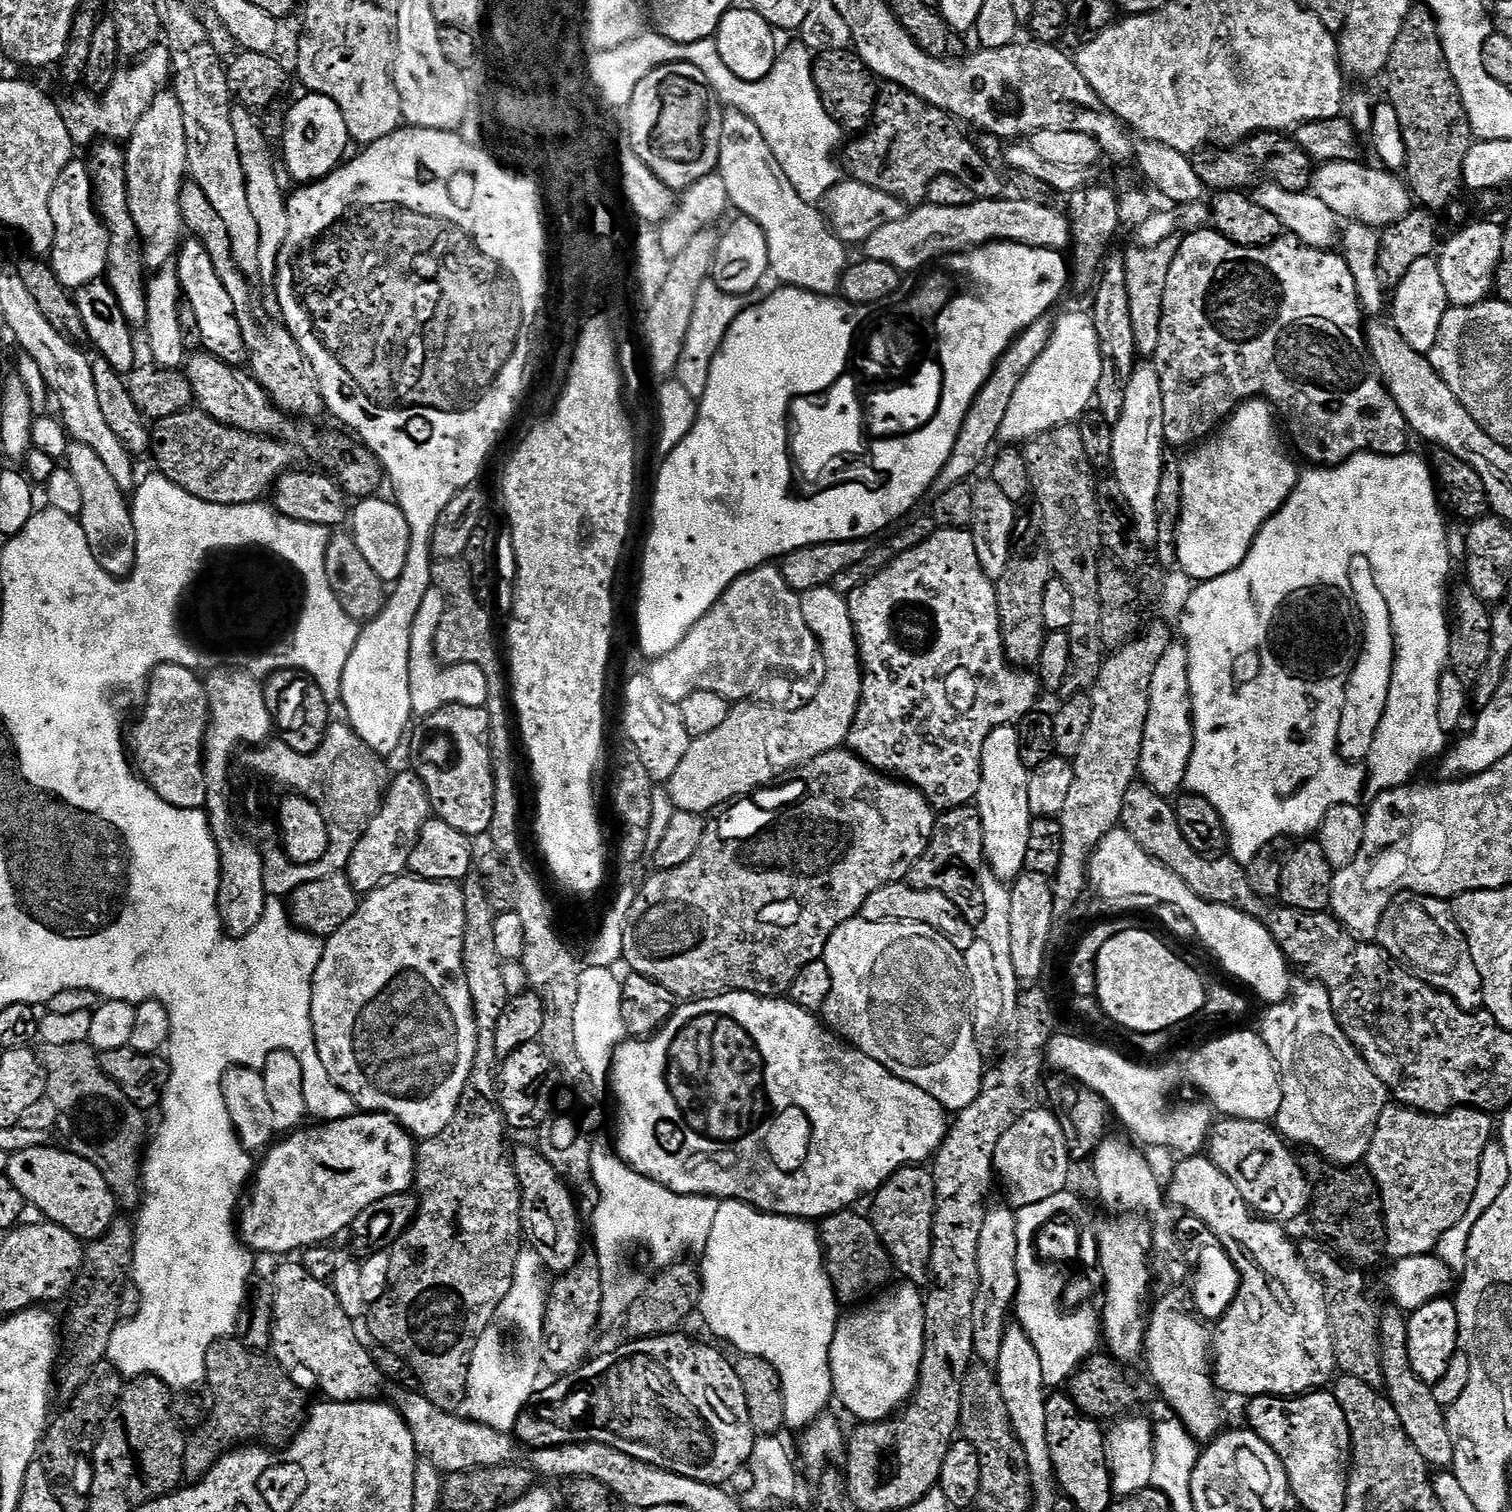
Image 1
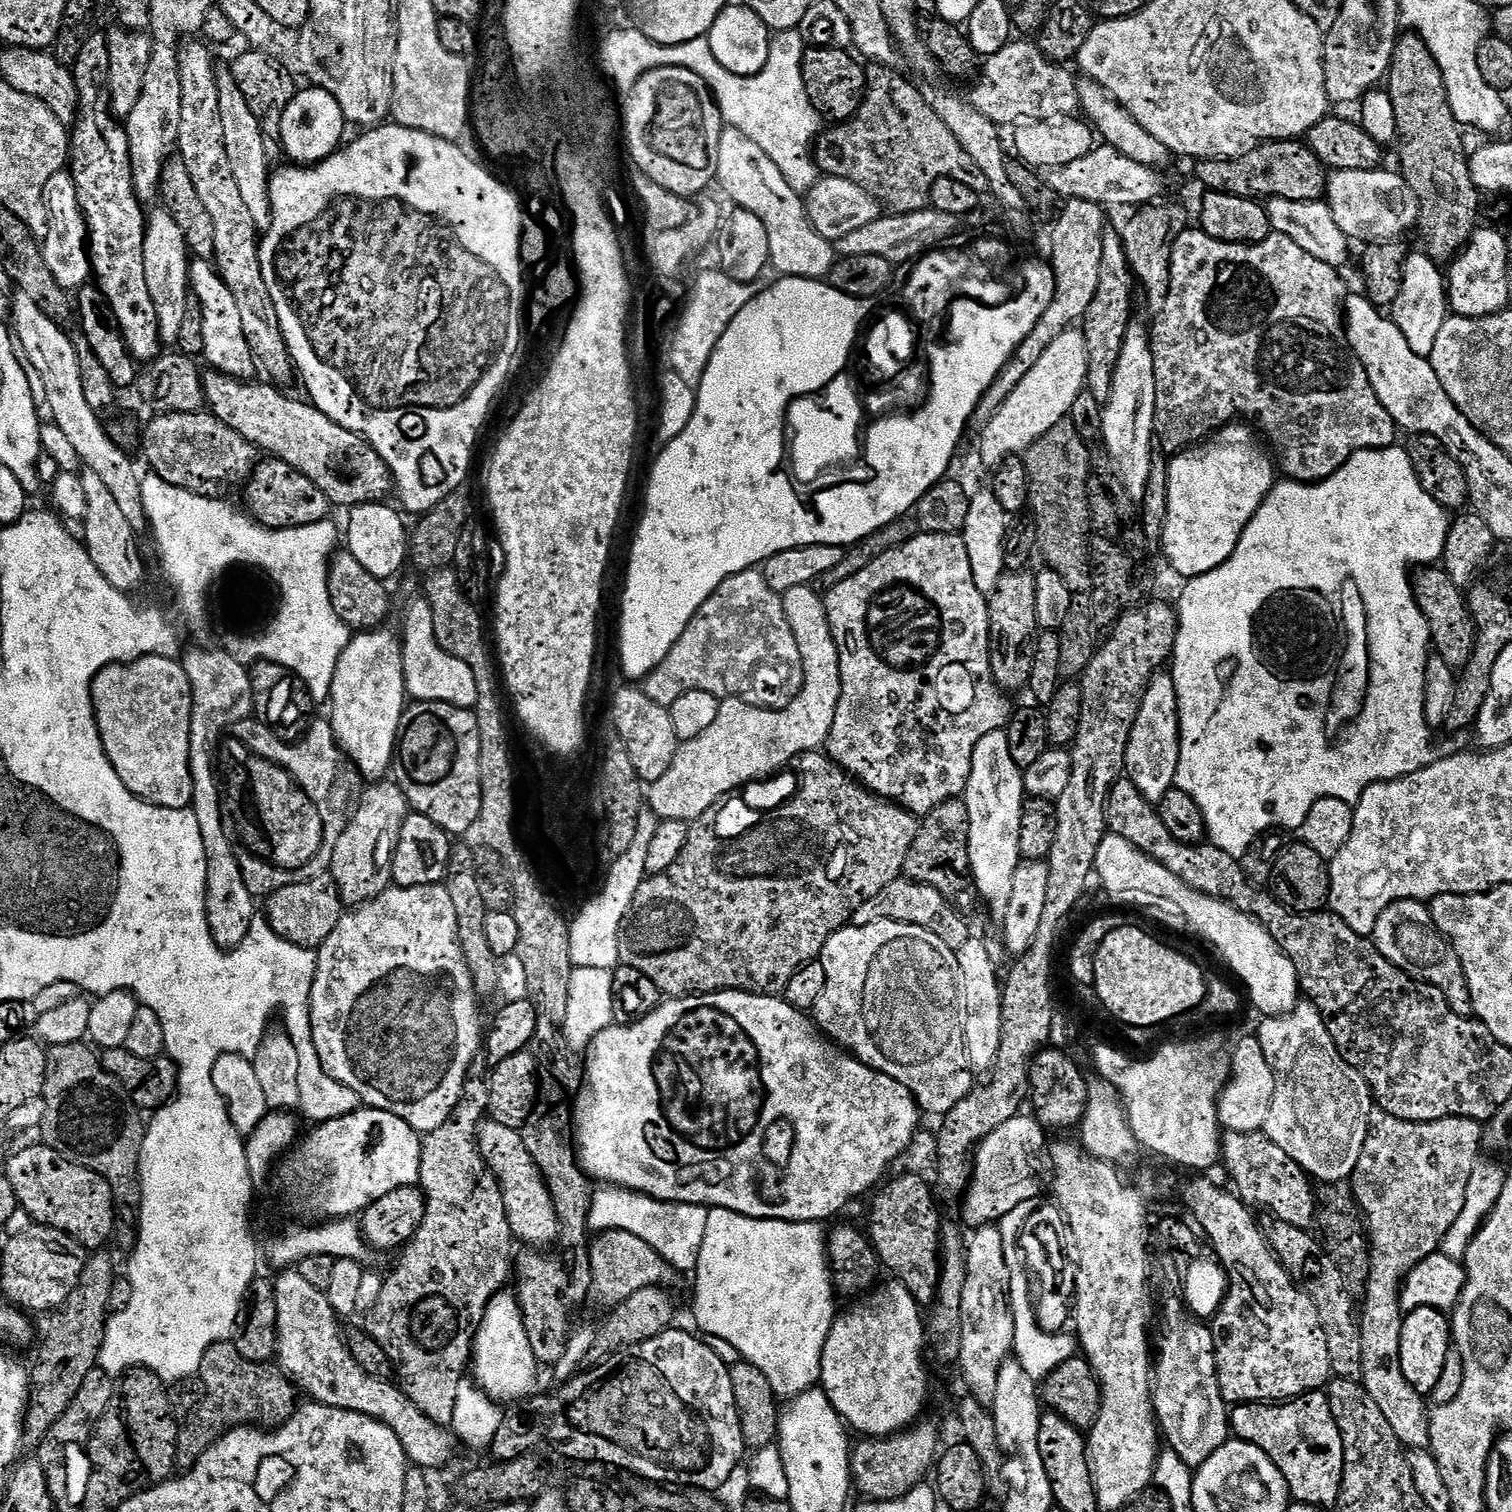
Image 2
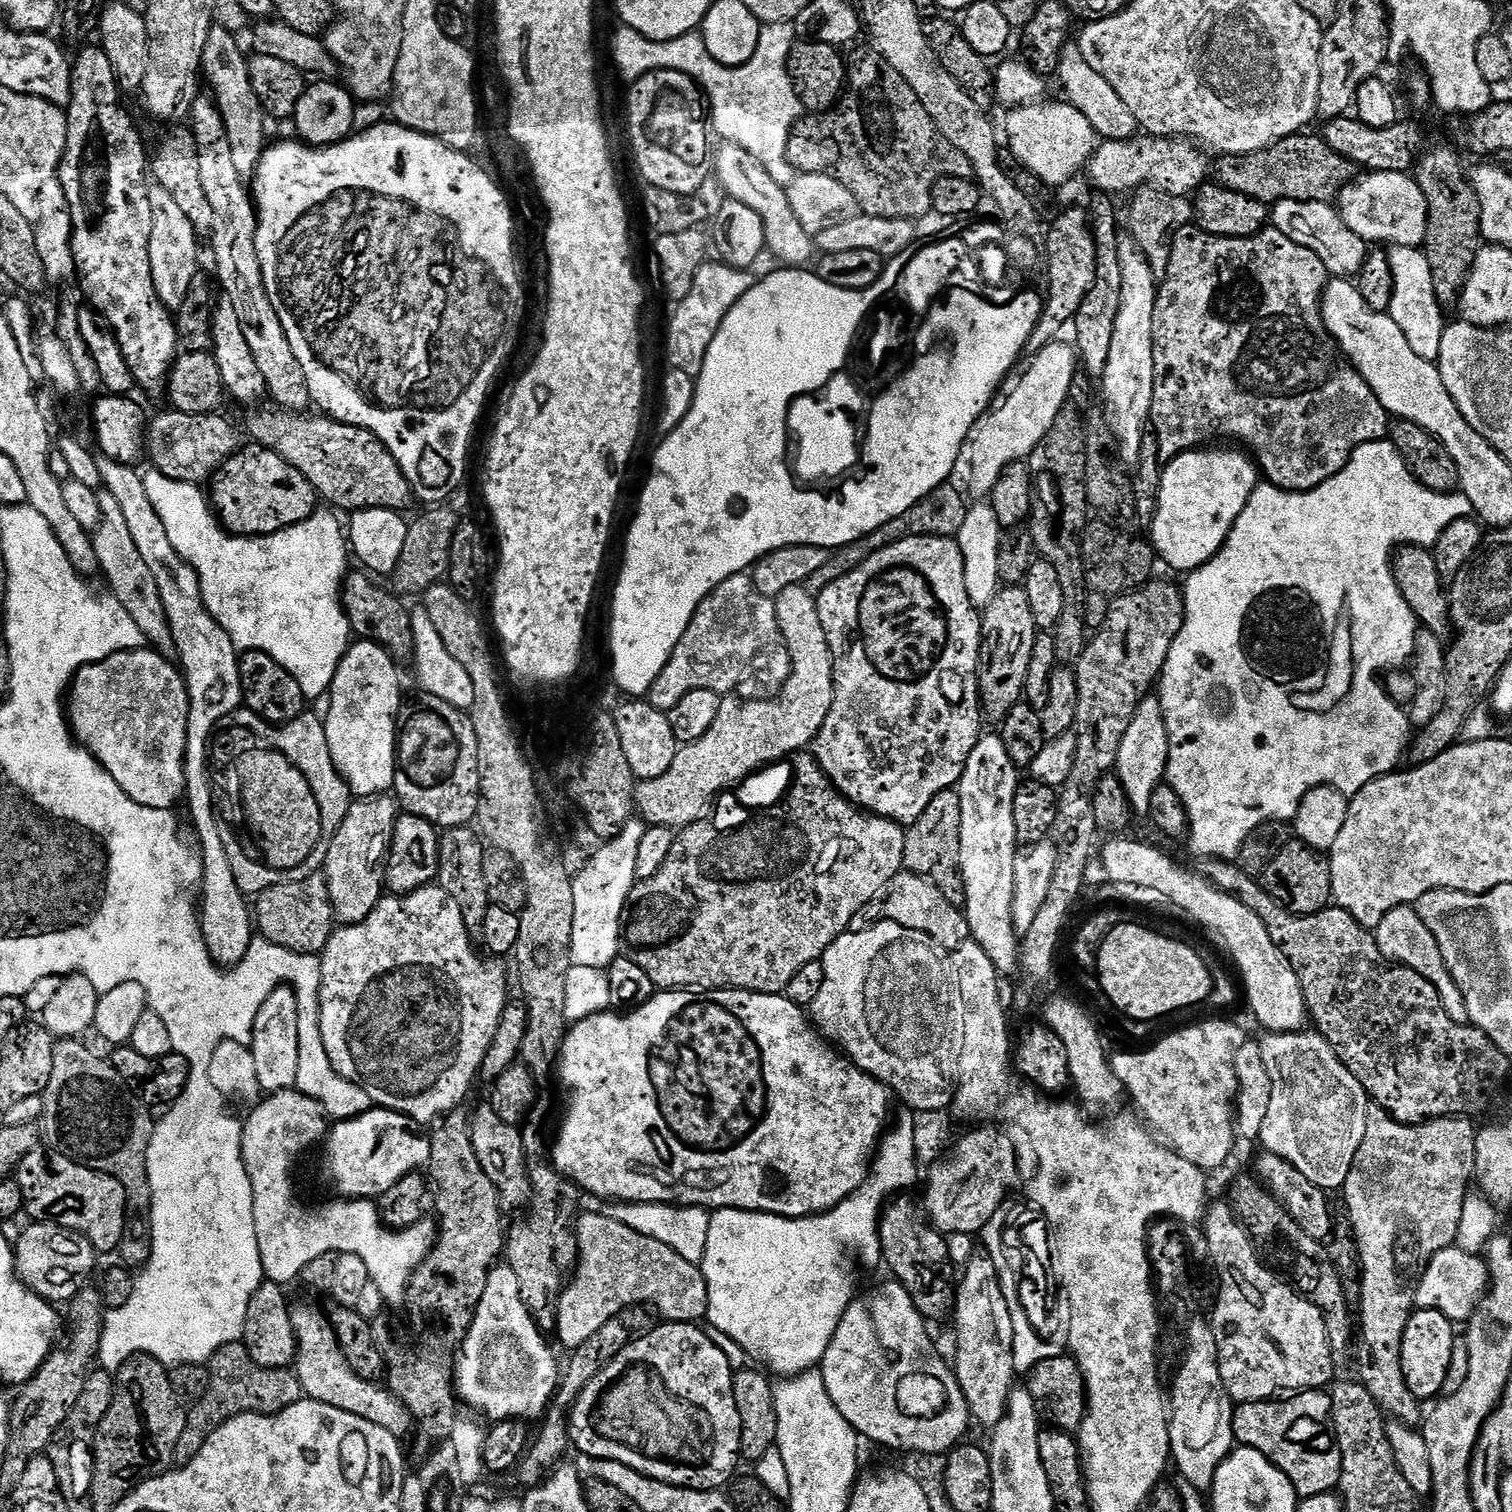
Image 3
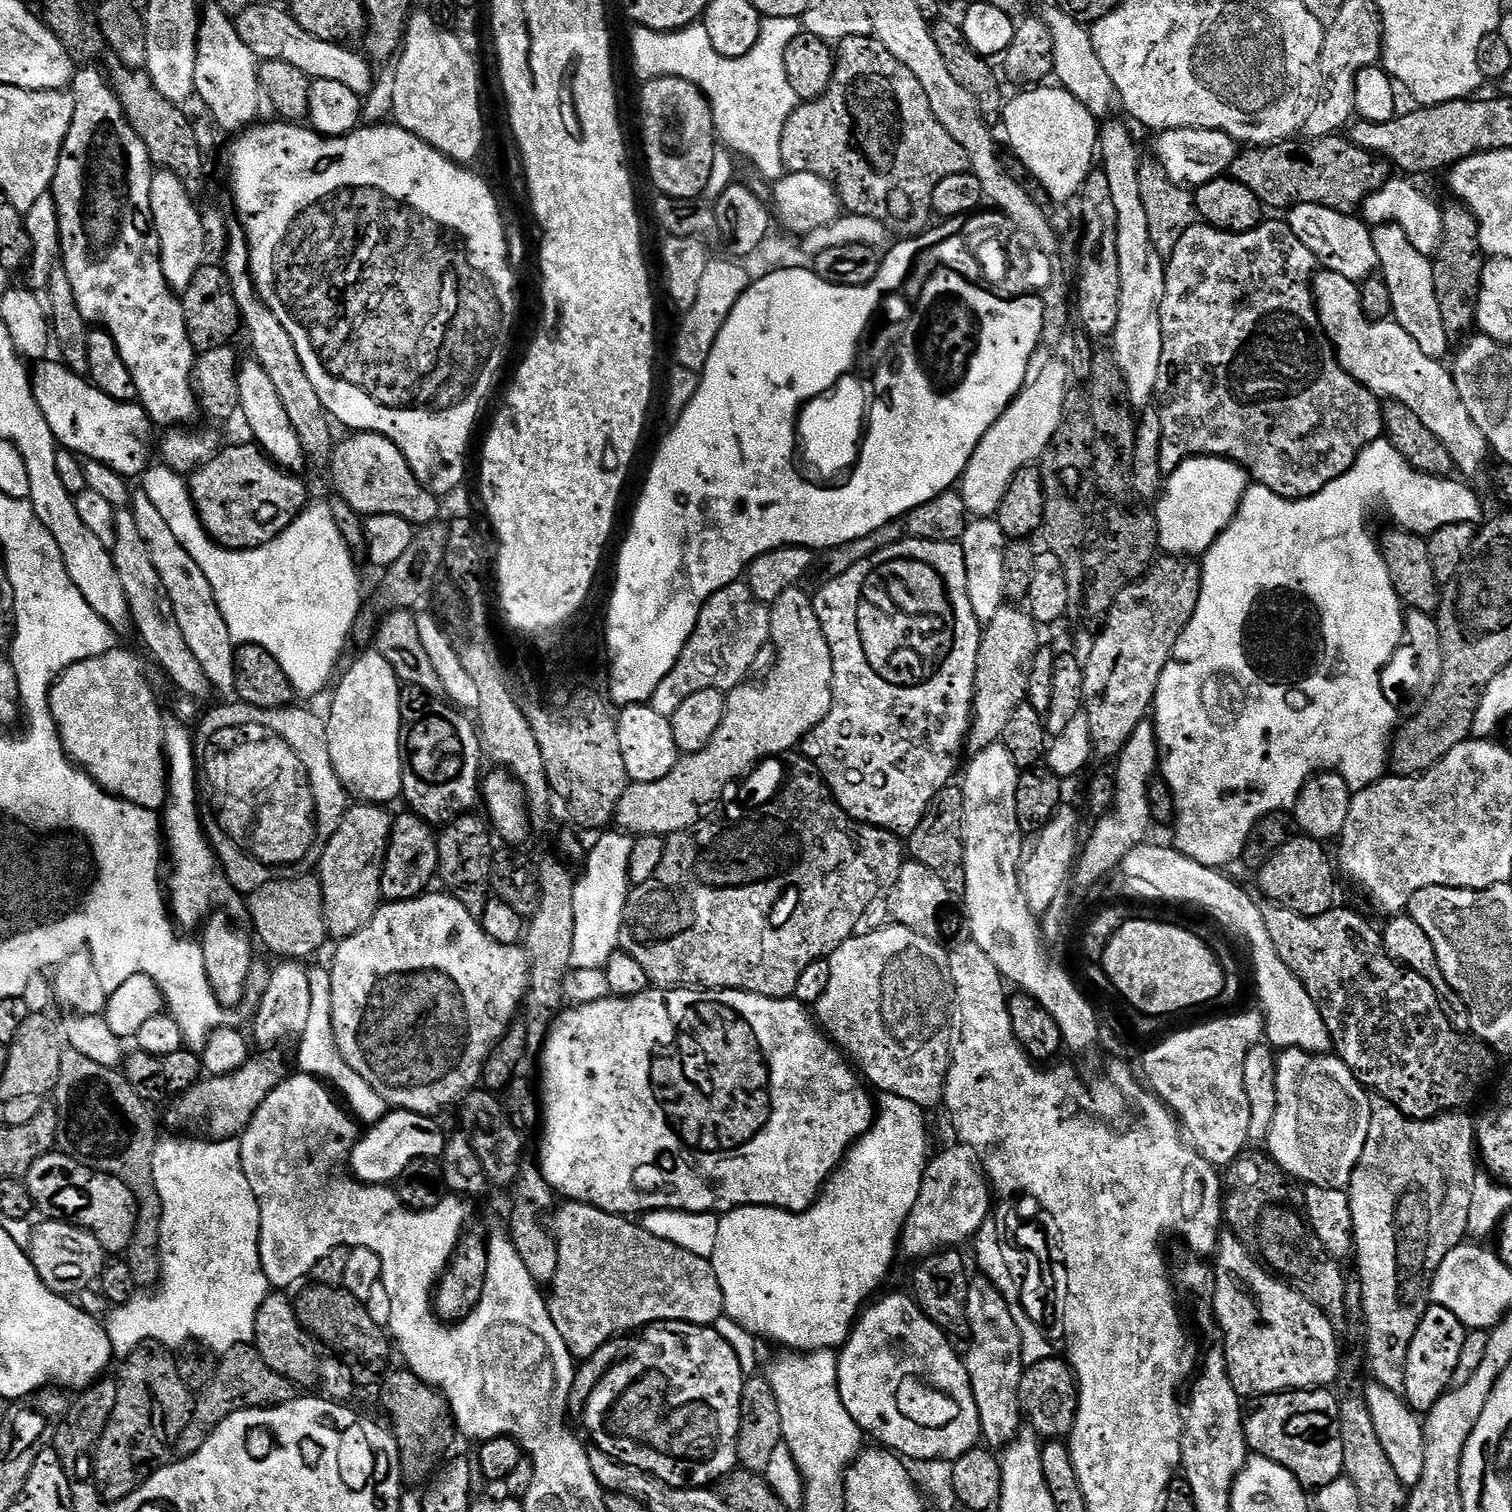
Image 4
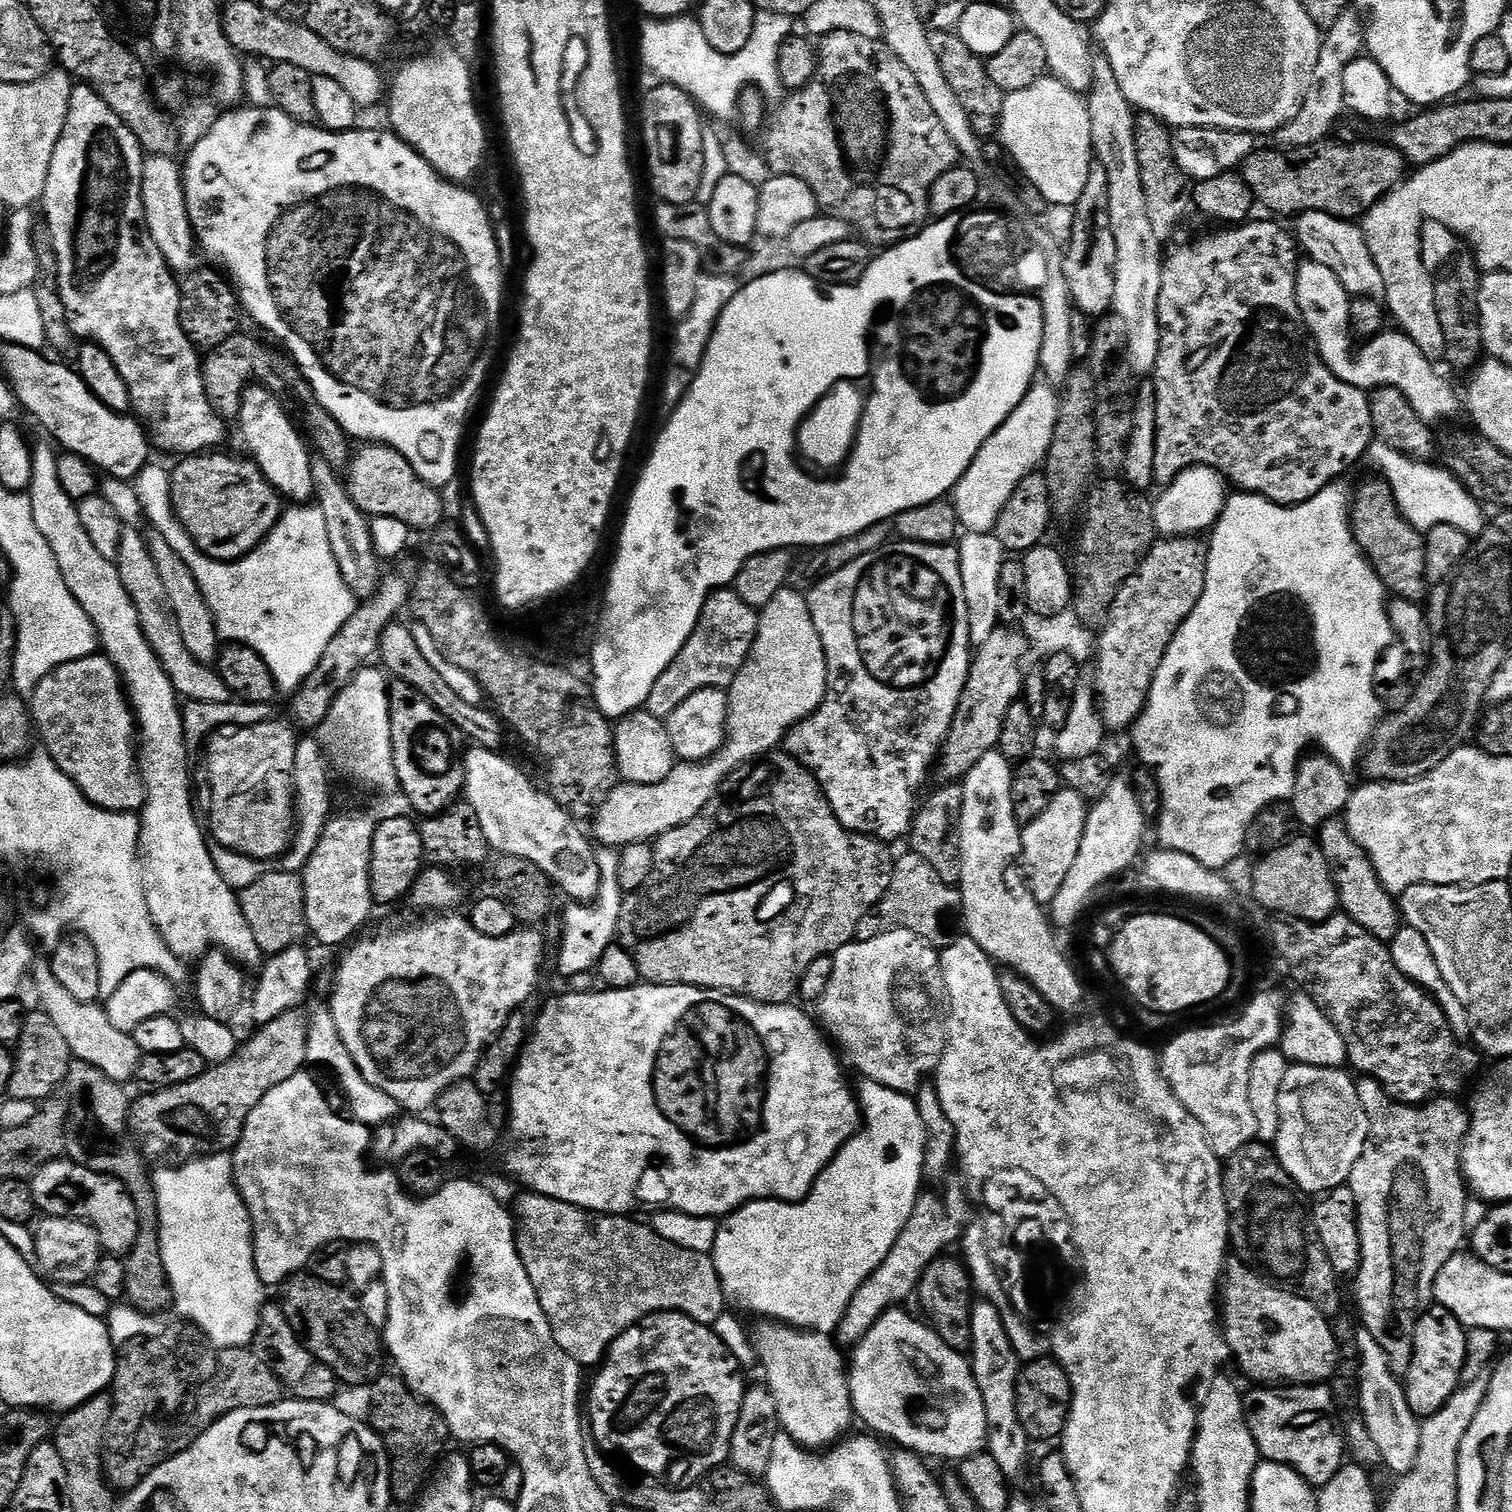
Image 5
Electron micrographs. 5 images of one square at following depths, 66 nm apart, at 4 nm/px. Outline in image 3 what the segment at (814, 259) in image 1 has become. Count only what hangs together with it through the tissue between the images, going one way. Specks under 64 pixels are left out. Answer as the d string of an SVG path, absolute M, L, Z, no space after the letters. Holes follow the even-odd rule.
M721 143L714 156L714 176L715 179L720 179L721 186L728 191L727 195L731 199L750 206L750 210L756 211L758 218L762 218L767 251L773 252L781 260L781 265L808 266L813 263L813 237L808 236L798 220L798 215L794 214L785 185L774 182L774 178L770 178L770 174L766 172L765 166L762 166L749 151L744 150L742 146Z

